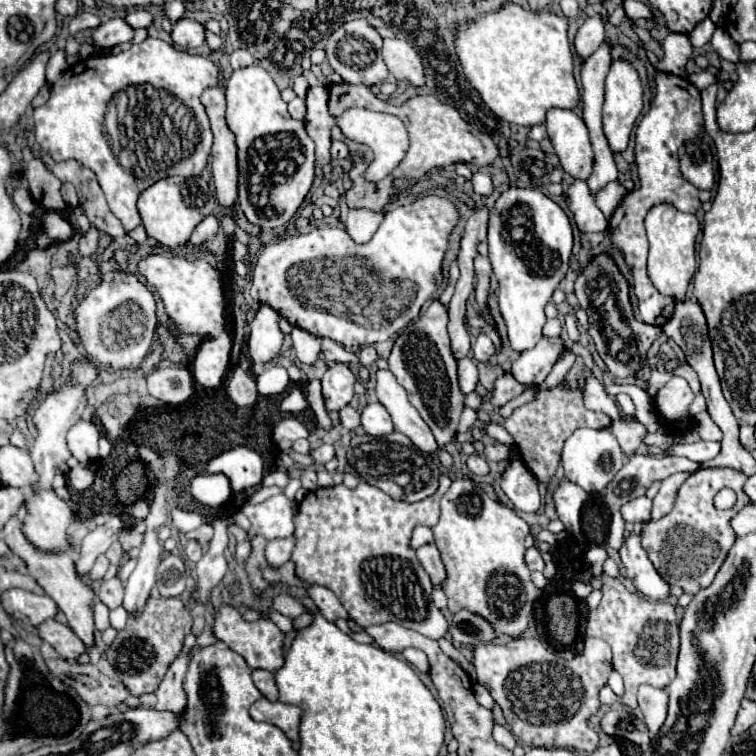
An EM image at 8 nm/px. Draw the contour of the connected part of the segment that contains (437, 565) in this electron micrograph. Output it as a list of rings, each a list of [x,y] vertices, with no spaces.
[[[421,546],[417,550],[417,556],[423,564],[423,568],[427,570],[427,574],[431,576],[431,582],[437,586],[437,588],[443,588],[445,584],[445,578],[447,578],[447,572],[445,572],[445,566],[441,562],[441,556],[437,552],[435,546]]]

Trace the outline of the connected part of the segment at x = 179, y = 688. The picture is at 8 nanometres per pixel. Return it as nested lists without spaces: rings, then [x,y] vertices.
[[[193,650],[183,652],[169,666],[163,682],[159,684],[159,688],[155,692],[157,694],[157,706],[155,706],[157,710],[171,710],[177,714],[181,714],[185,710],[187,694],[183,690],[183,680],[185,680],[185,674],[189,670],[191,656],[193,656]]]

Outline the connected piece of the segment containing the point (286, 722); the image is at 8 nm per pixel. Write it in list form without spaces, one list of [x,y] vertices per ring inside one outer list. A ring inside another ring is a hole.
[[[259,698],[251,706],[251,718],[259,722],[269,722],[285,732],[291,742],[299,740],[299,722],[301,722],[301,708],[283,704],[283,702],[269,702],[267,698]]]

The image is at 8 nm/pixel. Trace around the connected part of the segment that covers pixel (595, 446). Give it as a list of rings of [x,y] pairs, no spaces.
[[[579,428],[565,440],[565,448],[561,452],[561,466],[565,468],[567,480],[571,480],[573,484],[579,484],[589,494],[595,494],[595,492],[601,492],[621,470],[623,452],[615,436],[609,432],[609,428],[603,428],[603,430]]]

